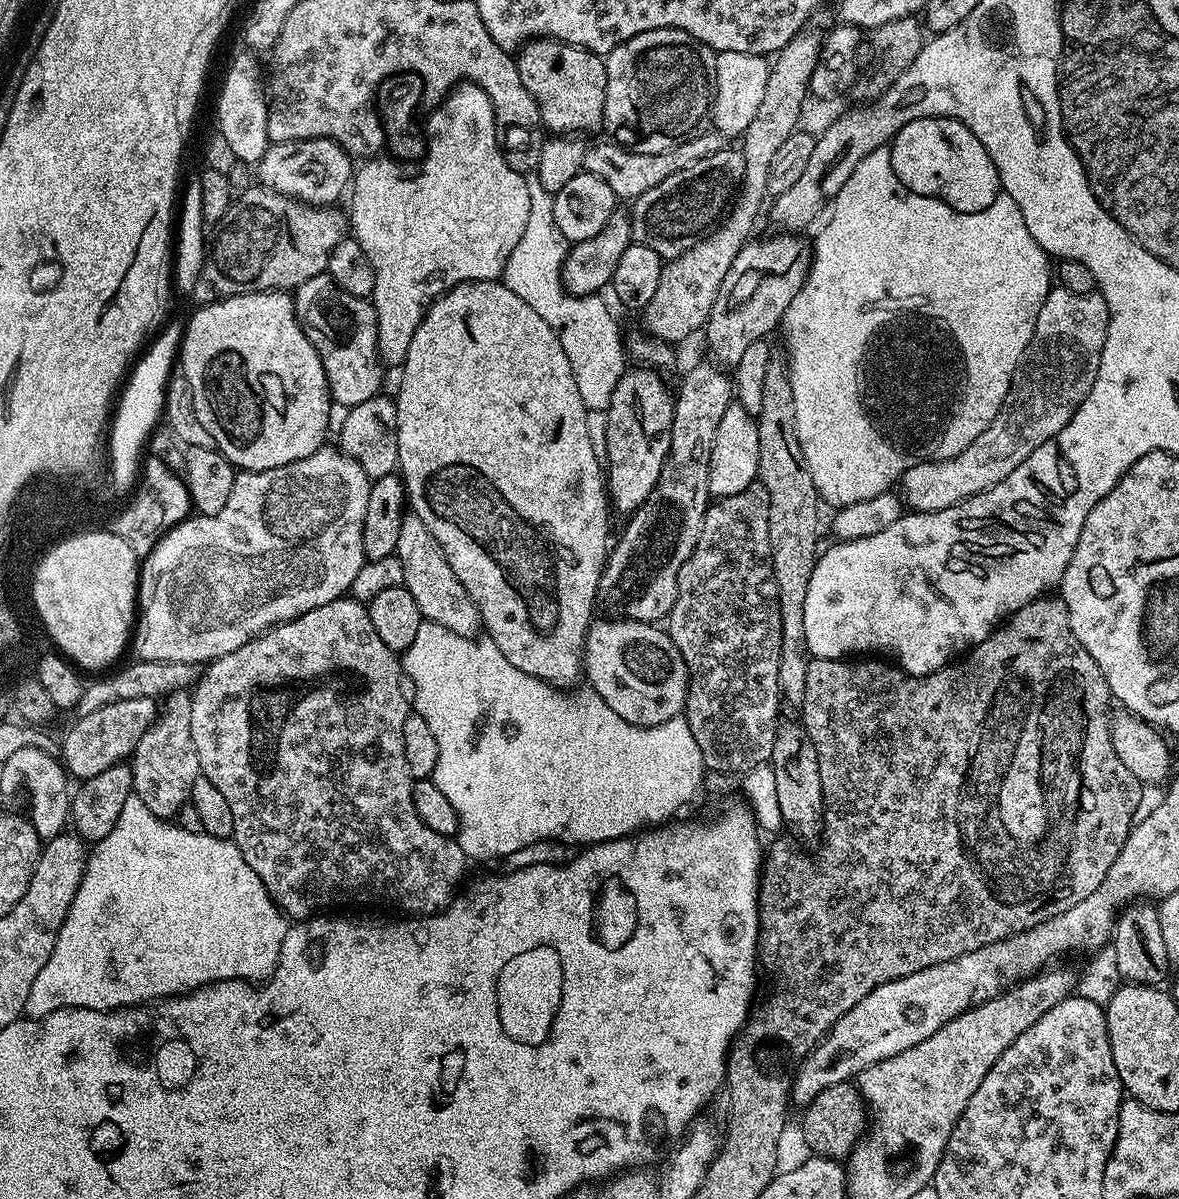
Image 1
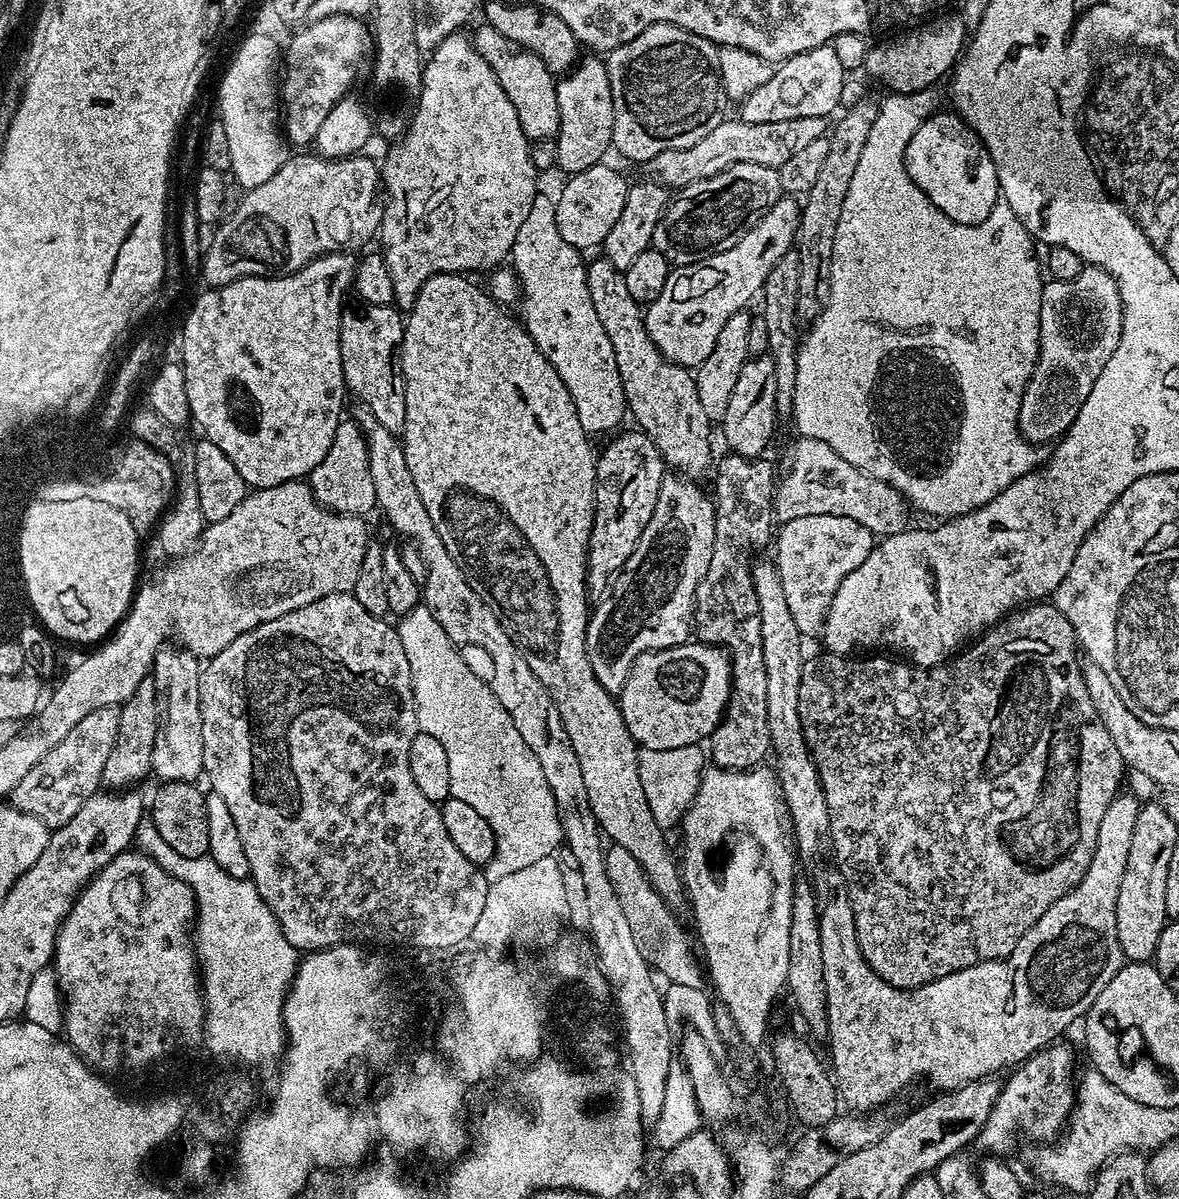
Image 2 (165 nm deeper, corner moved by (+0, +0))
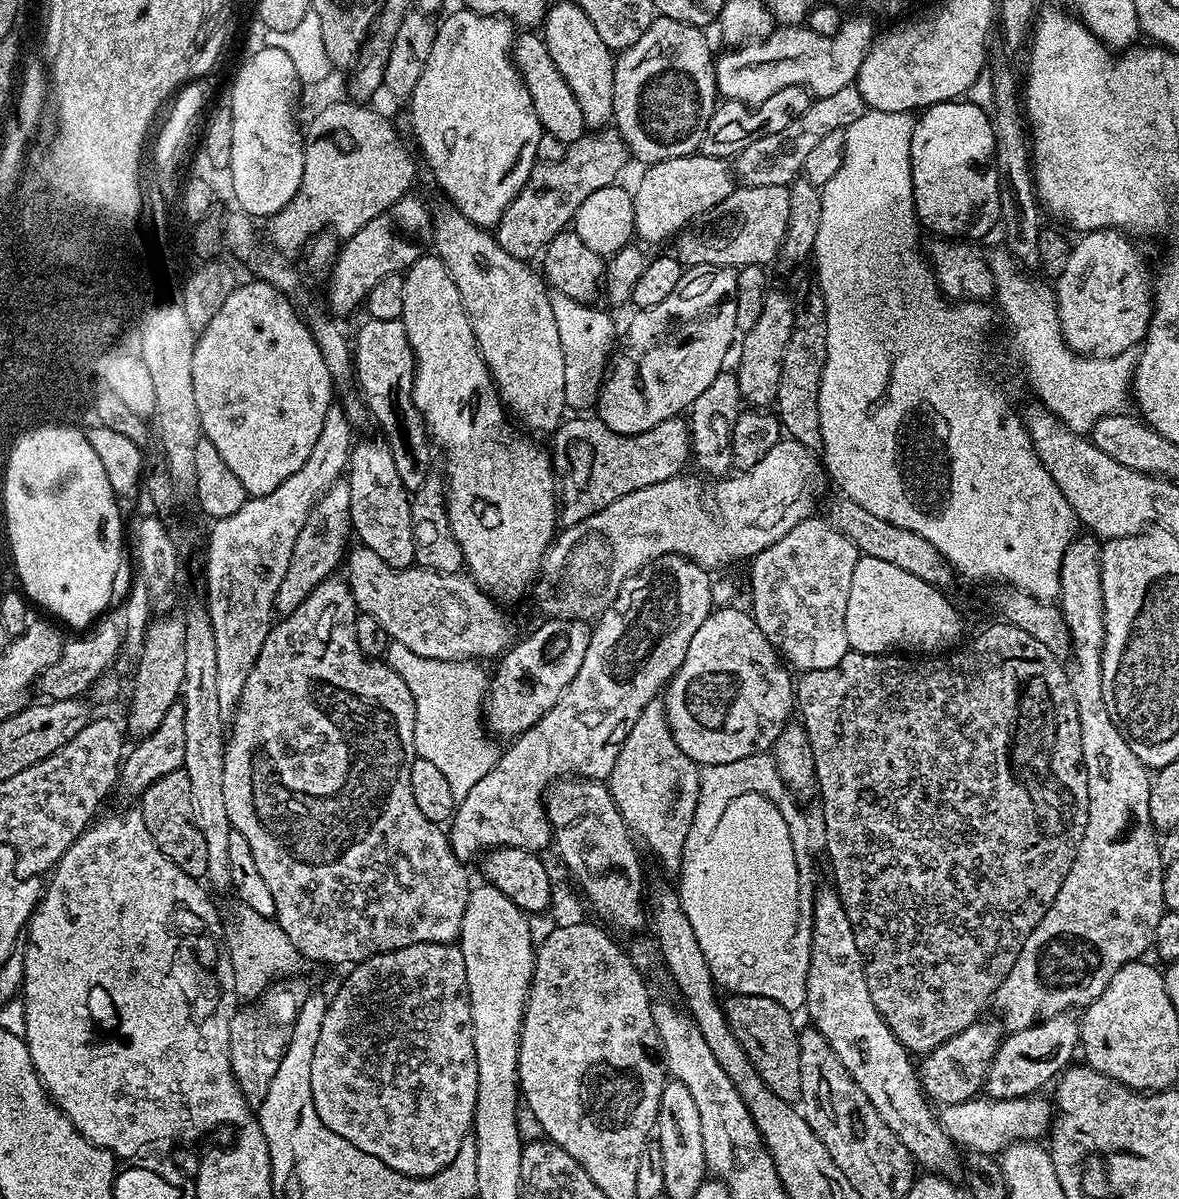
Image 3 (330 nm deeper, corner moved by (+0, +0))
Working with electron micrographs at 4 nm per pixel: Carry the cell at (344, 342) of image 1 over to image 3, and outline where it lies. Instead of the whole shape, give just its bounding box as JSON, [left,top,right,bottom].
[354,319,433,489]

